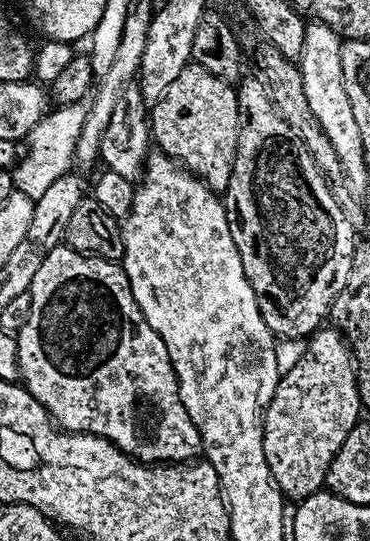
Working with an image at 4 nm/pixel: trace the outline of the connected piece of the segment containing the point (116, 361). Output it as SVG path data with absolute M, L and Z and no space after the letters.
M59 245L56 249L52 249L52 253L48 253L48 257L44 257L44 265L40 265L36 277L32 277L29 293L32 297L32 313L28 313L28 321L24 321L24 325L16 333L20 383L29 395L36 397L36 401L40 401L40 405L44 405L44 409L57 426L61 427L63 431L84 431L88 435L104 437L108 442L115 443L125 455L130 455L139 463L147 465L184 463L193 460L197 456L194 454L202 451L200 433L196 429L196 425L192 425L192 417L188 417L188 409L184 409L184 401L180 399L178 378L172 369L168 349L156 333L156 329L144 317L140 305L136 305L136 297L132 297L130 282L121 262L101 259L95 255L85 255L79 251L73 251L72 248L65 245Z

